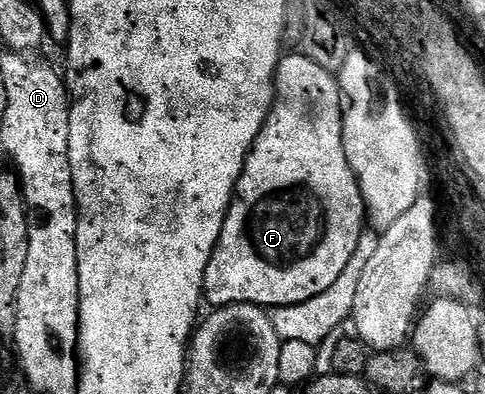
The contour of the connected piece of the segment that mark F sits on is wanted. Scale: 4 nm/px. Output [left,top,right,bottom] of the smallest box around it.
[202,52,368,308]

